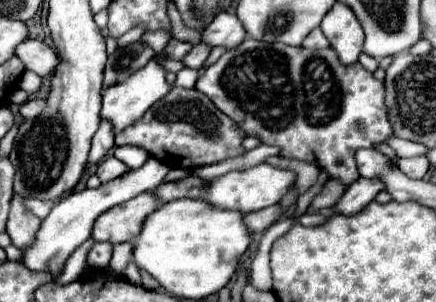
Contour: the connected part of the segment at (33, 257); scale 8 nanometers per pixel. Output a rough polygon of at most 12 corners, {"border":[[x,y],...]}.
{"border":[[169,166],[141,168],[59,200],[23,264],[61,276],[105,210],[155,190]]}

